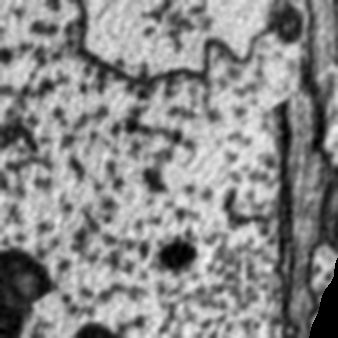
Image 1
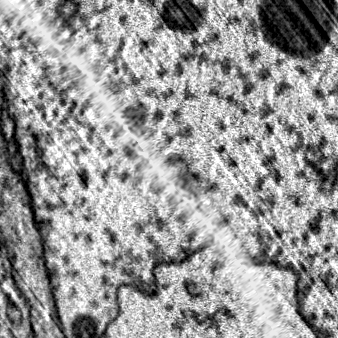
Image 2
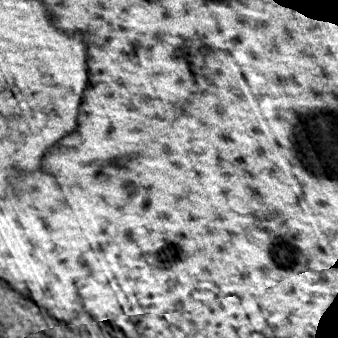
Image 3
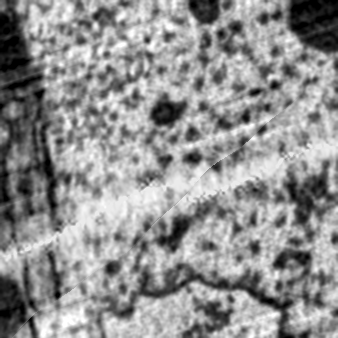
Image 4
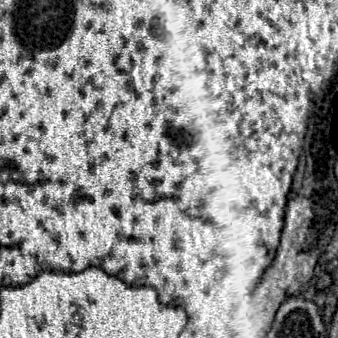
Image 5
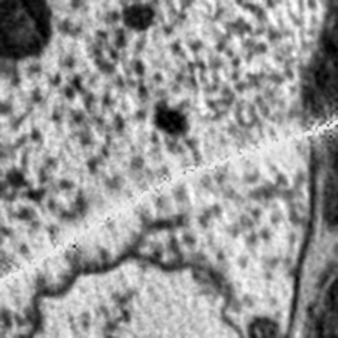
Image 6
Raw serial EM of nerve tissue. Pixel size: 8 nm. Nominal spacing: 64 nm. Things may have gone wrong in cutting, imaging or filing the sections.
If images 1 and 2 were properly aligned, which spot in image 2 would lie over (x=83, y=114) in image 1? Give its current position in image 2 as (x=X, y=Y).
(x=272, y=210)

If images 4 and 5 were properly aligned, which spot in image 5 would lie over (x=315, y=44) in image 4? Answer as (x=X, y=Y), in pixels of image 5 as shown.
(x=45, y=53)

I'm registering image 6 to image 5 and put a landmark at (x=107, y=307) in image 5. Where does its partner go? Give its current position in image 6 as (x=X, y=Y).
(x=147, y=296)

